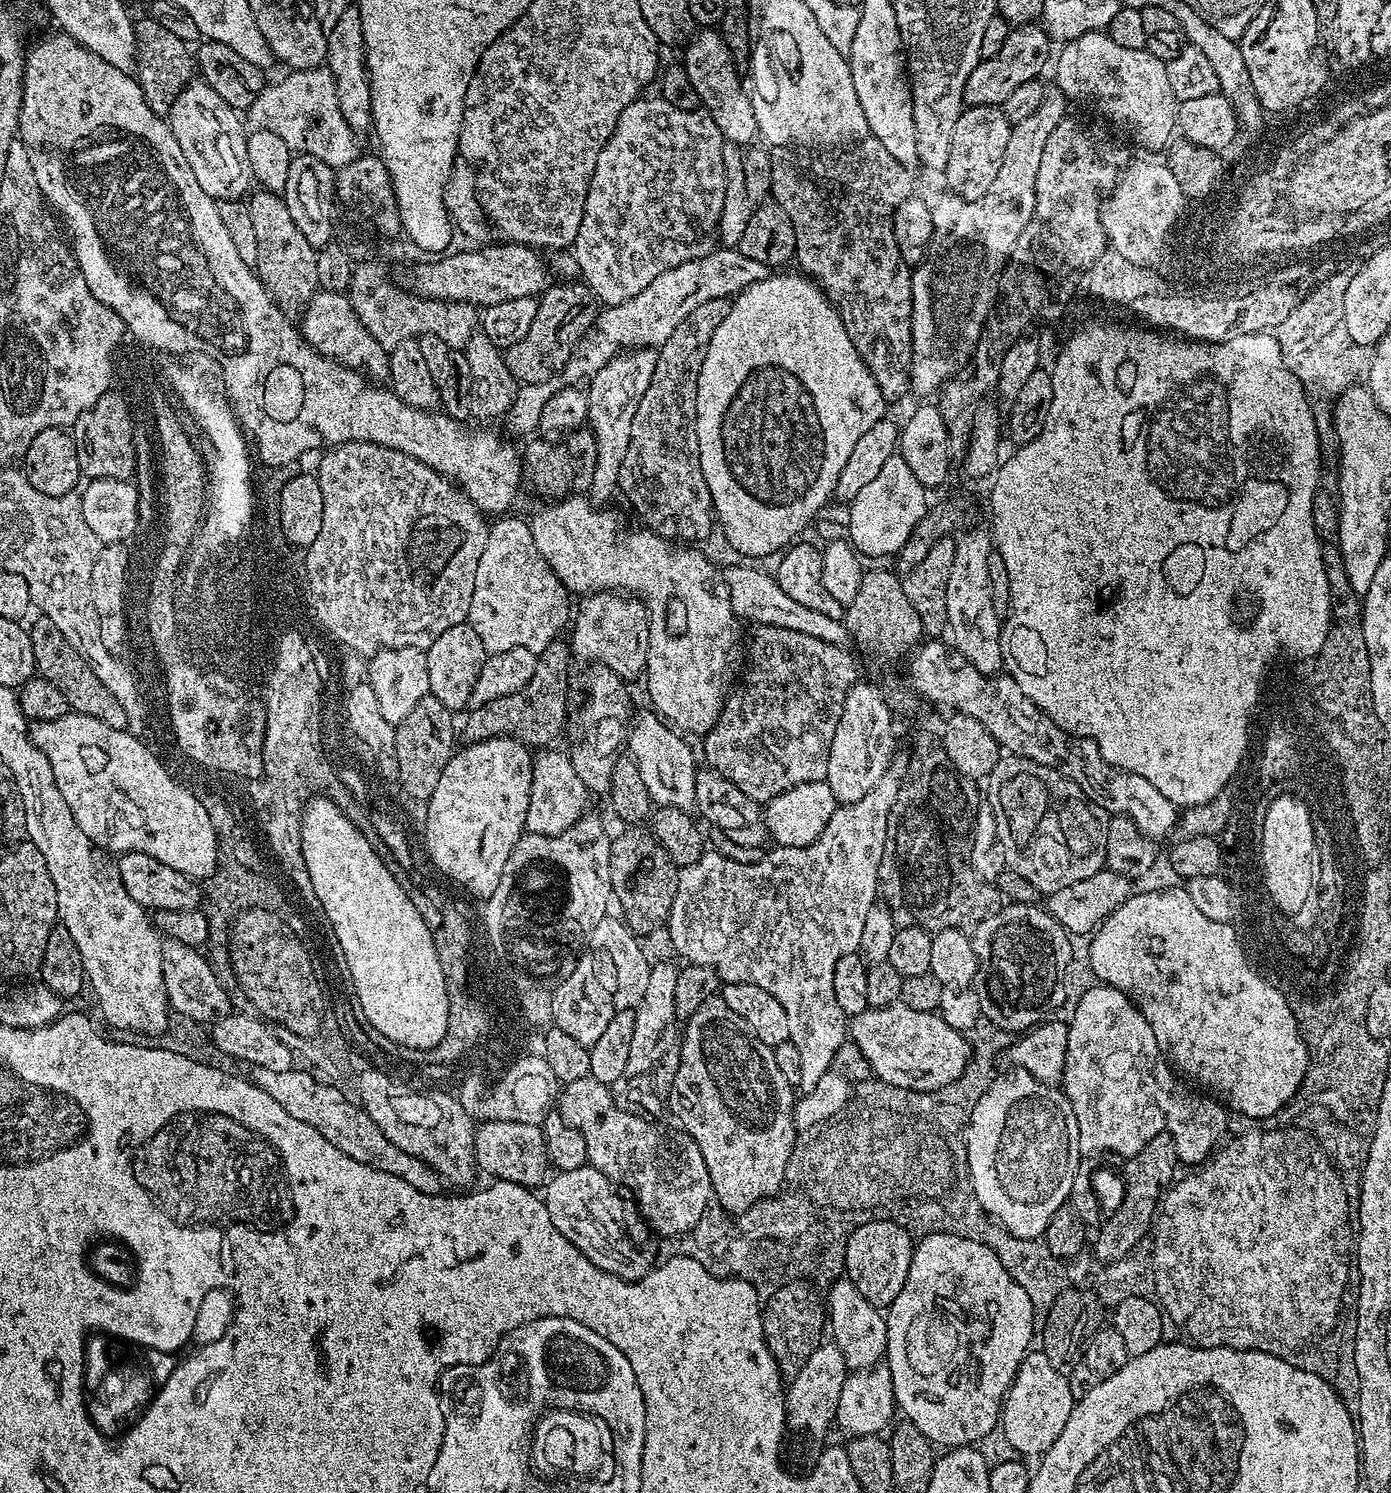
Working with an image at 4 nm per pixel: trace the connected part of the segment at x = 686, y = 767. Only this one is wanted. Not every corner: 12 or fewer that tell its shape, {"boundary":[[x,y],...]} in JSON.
{"boundary":[[655,711],[631,721],[627,755],[653,805],[696,806],[698,756]]}

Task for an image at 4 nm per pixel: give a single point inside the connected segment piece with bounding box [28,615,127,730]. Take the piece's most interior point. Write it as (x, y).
(64, 666)

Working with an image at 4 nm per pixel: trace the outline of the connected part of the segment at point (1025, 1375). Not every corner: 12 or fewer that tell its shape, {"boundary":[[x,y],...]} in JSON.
{"boundary":[[1029,1351],[1002,1401],[1008,1447],[1043,1456],[1072,1413],[1068,1376]]}

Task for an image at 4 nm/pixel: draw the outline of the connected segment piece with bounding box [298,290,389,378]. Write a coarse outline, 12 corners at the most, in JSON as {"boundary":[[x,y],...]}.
{"boundary":[[316,291],[298,327],[317,352],[362,376],[387,377],[345,293]]}

